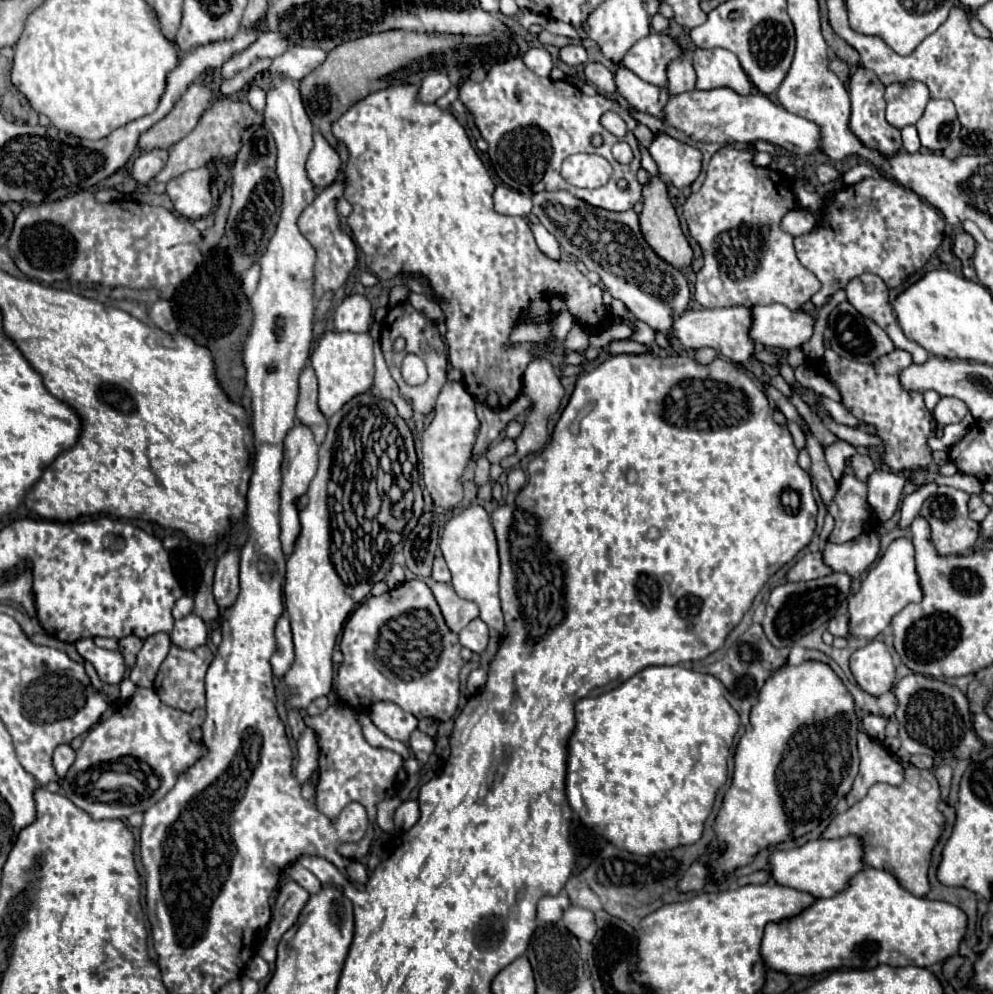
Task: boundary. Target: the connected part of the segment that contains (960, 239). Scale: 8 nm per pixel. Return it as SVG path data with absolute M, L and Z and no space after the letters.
M961 231L955 235L953 239L953 253L961 259L961 261L967 261L973 257L973 251L975 251L975 241L969 233Z

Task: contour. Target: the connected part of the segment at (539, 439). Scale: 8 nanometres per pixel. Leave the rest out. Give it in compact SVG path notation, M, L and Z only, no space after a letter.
M537 355L527 365L527 369L523 373L523 395L529 397L531 405L529 405L529 413L527 413L527 417L523 421L523 431L515 439L515 445L517 445L517 451L513 455L515 461L521 461L525 455L543 449L543 445L547 441L549 417L557 411L557 407L561 403L561 397L563 397L563 385L561 385L561 381L559 381L559 377L557 377L557 373L555 373L555 369L553 369L547 355Z

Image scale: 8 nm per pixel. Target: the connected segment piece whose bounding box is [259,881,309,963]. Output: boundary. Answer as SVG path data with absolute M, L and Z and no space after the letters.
M287 881L279 889L279 897L277 897L275 907L273 907L273 917L271 917L271 923L269 923L265 941L263 941L261 949L259 949L259 955L267 963L273 963L275 961L277 943L281 941L283 933L289 927L293 927L293 923L297 921L301 909L305 907L307 899L309 899L309 893L301 885L295 885L295 881Z

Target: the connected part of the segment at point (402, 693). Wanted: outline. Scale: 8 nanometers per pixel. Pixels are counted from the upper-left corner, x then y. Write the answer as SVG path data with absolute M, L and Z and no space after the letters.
M411 579L403 585L363 601L341 637L343 663L339 665L339 697L359 711L367 711L377 701L393 701L417 719L431 717L449 721L457 711L459 671L463 659L455 633L445 625L441 609L423 579Z

